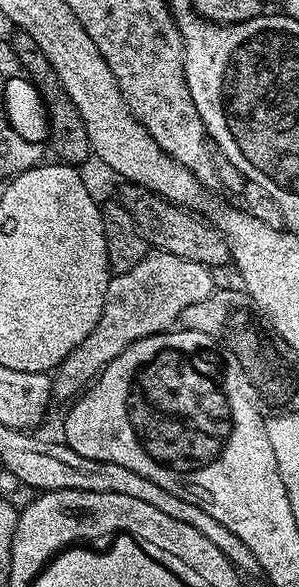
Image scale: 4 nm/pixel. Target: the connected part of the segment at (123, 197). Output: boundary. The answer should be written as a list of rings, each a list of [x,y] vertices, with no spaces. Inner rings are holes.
[[[122,183],[119,186],[116,200],[124,207],[124,211],[128,211],[128,215],[132,215],[136,227],[144,235],[147,246],[164,253],[180,255],[180,259],[192,259],[192,263],[207,267],[231,264],[230,248],[224,235],[205,216],[184,209],[181,205],[173,205],[151,189],[145,189],[143,185]]]

